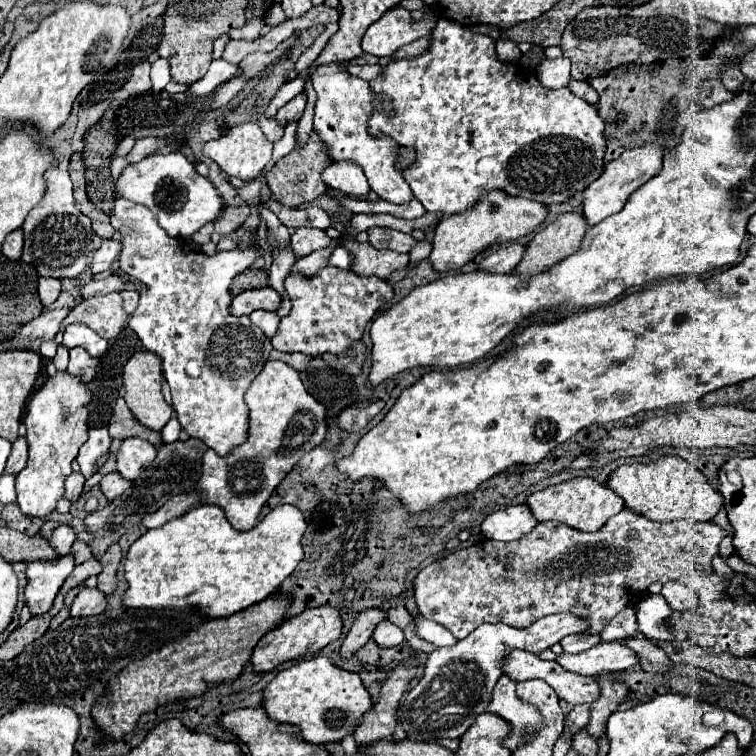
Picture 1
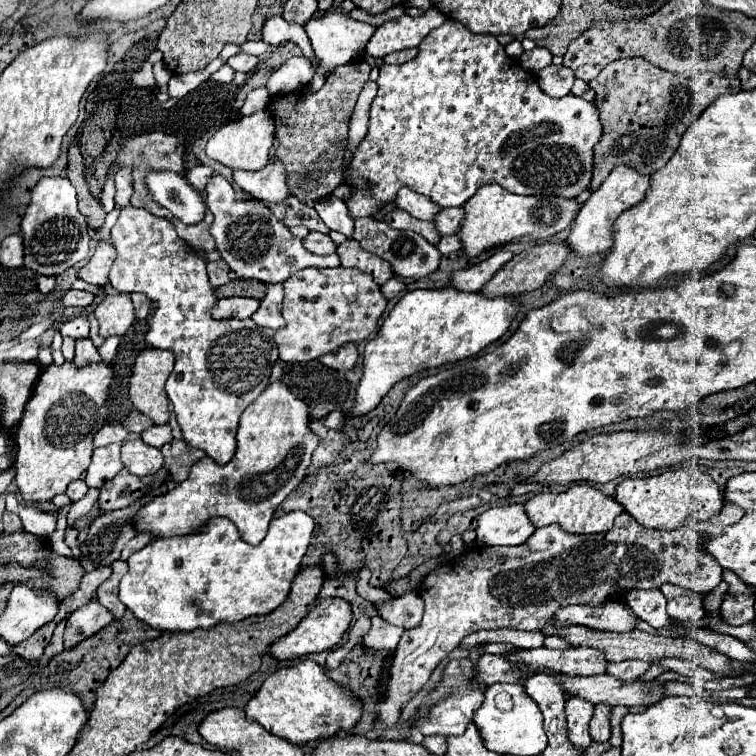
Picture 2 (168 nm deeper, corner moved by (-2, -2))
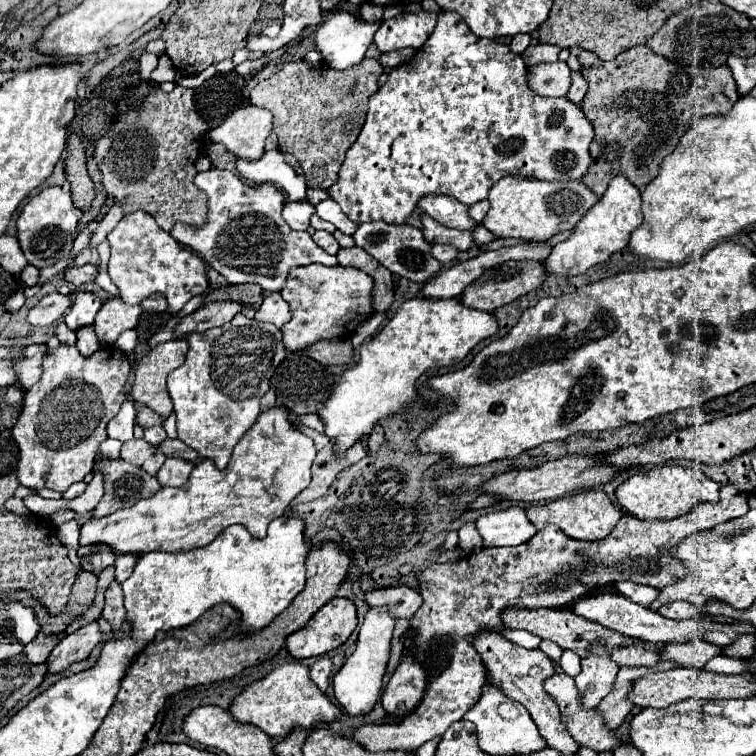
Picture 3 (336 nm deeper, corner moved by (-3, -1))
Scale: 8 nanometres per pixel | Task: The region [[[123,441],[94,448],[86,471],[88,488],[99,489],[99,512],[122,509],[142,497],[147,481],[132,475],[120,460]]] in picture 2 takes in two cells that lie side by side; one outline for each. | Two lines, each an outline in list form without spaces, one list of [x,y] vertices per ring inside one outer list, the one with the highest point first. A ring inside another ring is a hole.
[[[123,441],[110,443],[105,447],[94,448],[91,462],[86,471],[86,485],[88,488],[103,488],[104,482],[114,478],[124,468],[120,460]]]
[[[122,468],[114,478],[104,482],[99,490],[99,512],[122,509],[142,497],[147,490],[147,481],[132,475]]]

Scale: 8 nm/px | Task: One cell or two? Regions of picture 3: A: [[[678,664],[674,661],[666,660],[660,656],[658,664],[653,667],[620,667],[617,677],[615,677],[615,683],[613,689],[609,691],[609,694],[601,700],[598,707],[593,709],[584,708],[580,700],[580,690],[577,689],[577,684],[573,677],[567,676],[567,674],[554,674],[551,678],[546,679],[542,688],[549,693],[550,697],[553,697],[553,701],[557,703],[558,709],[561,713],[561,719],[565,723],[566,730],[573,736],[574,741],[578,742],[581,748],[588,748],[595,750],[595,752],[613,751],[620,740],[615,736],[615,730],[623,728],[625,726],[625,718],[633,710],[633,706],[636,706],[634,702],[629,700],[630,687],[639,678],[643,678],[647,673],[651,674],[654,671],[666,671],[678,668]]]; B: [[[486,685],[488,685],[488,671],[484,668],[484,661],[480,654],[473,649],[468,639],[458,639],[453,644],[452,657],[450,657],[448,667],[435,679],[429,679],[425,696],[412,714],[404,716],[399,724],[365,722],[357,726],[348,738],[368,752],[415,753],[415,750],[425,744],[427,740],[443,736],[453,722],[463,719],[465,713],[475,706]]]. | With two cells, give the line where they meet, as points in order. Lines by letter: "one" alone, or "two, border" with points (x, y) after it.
A: two, border (598, 707), (597, 709), (605, 723), (614, 730)
B: one

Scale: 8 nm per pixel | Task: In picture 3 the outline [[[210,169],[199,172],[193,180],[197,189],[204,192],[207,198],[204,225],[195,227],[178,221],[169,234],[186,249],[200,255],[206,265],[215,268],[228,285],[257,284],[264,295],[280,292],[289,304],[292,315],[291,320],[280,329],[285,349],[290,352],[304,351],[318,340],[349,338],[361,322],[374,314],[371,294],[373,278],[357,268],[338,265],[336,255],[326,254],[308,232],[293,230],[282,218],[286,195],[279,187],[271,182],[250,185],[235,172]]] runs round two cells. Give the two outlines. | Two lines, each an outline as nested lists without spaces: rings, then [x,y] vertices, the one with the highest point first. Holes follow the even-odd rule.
[[[210,168],[207,172],[196,174],[193,183],[199,191],[204,192],[207,202],[207,218],[201,227],[195,227],[183,222],[175,222],[169,232],[171,237],[196,254],[200,255],[207,266],[215,268],[228,285],[257,284],[261,287],[264,295],[281,292],[285,287],[287,275],[295,267],[307,266],[308,264],[323,264],[323,266],[338,265],[336,255],[326,254],[313,241],[312,236],[306,231],[293,230],[285,219],[282,218],[282,210],[286,204],[286,195],[275,184],[250,185],[244,179],[241,180],[235,172]]]
[[[323,264],[292,268],[280,292],[292,315],[291,320],[280,329],[285,349],[304,351],[318,340],[349,338],[361,322],[374,314],[373,285],[373,278],[357,268]]]

